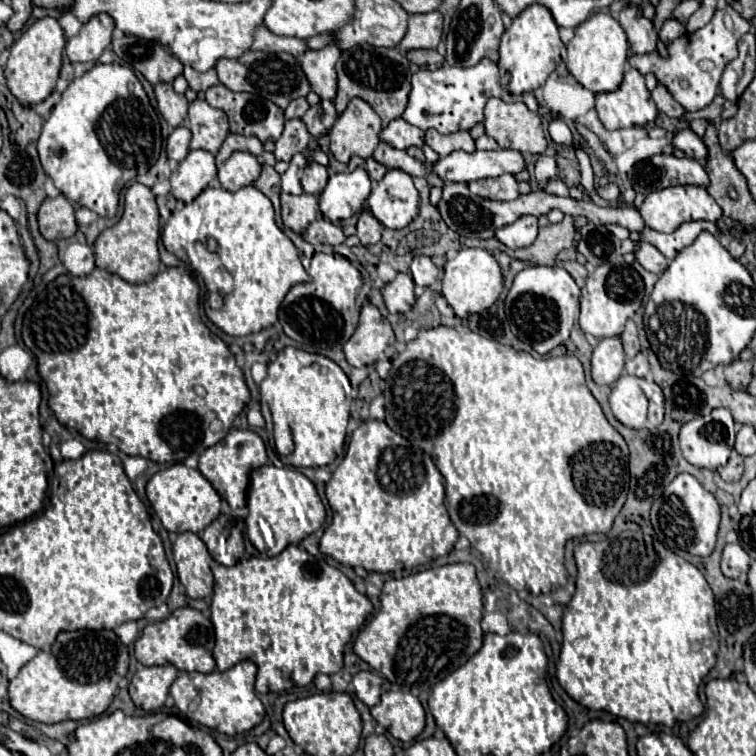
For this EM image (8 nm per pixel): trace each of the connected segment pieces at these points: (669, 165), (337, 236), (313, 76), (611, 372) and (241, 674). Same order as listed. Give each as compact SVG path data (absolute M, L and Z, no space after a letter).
M656 154L644 162L638 162L628 172L628 178L632 188L642 194L678 184L706 186L710 182L706 170L694 158L676 158L666 154Z
M326 218L317 219L310 224L303 233L303 238L311 244L330 244L330 246L336 246L336 244L346 240L343 230L340 230L338 226L334 226Z
M326 46L322 50L306 50L296 56L302 66L310 88L320 96L332 100L336 96L336 70L334 64L340 58L340 50L336 46Z
M602 338L592 354L592 380L614 384L624 372L624 350L620 338Z
M248 660L238 662L234 668L226 672L218 672L218 670L210 674L180 672L170 688L170 696L174 698L176 708L190 722L234 736L252 730L264 718L264 706L254 692L254 678L256 678L256 664Z

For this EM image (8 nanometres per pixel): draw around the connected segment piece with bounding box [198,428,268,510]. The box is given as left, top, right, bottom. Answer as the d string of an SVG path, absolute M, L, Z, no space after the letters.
M232 428L224 440L210 446L198 460L198 470L206 476L206 480L214 486L214 490L220 494L222 500L230 504L232 510L246 506L246 488L248 488L248 476L252 468L260 468L266 464L266 448L262 438L252 430L240 430Z

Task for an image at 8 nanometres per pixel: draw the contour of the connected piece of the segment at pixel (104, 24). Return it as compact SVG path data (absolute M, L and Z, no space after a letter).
M108 14L92 16L66 44L70 62L96 62L100 54L110 46L112 30L114 20Z

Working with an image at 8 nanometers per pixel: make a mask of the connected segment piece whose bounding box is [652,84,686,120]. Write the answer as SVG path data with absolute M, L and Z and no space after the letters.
M658 84L656 90L652 92L652 98L654 98L658 110L664 112L666 116L676 118L676 120L680 120L680 118L686 116L686 110L684 110L684 108L682 108L682 106L680 106L672 96L670 96L670 92L666 92L666 88L662 88L660 84Z

